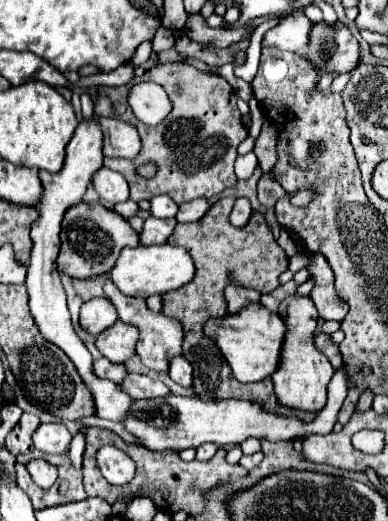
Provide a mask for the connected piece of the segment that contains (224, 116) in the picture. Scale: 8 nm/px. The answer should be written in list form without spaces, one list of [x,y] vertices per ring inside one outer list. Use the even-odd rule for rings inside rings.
[[[169,62],[153,66],[145,76],[135,78],[137,82],[161,84],[173,104],[173,112],[155,128],[139,122],[127,102],[127,86],[119,88],[97,88],[99,100],[95,104],[97,116],[131,120],[141,136],[141,152],[137,158],[127,160],[127,164],[111,164],[109,158],[103,164],[125,176],[131,188],[131,200],[151,200],[157,194],[171,196],[177,204],[195,198],[211,198],[221,194],[225,188],[235,186],[237,178],[233,164],[237,158],[237,146],[247,136],[247,128],[241,122],[241,112],[237,108],[237,94],[229,82],[215,74],[205,74],[185,62]],[[147,162],[159,166],[153,178],[141,178],[135,168]]]

